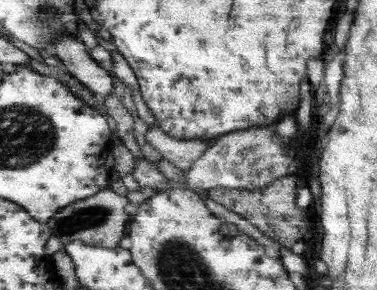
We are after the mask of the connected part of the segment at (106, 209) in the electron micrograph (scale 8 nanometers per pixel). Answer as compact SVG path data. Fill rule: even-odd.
M106 188L92 198L86 198L86 200L80 200L76 204L62 208L48 224L50 224L50 228L54 228L54 236L58 236L64 246L74 240L82 240L88 246L96 246L96 248L98 246L100 248L118 248L120 240L126 236L126 228L132 220L132 216L126 210L128 204L132 204L128 196L122 196L116 190Z

